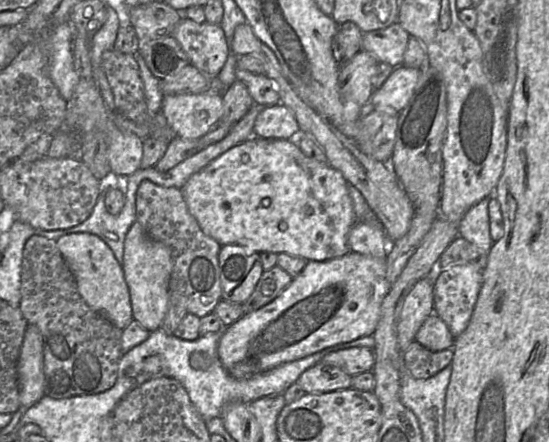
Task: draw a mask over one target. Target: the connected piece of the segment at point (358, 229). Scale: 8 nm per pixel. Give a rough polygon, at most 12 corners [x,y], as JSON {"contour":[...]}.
{"contour":[[357,221],[351,252],[386,259],[389,242],[378,223]]}

